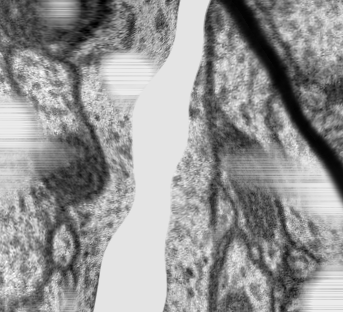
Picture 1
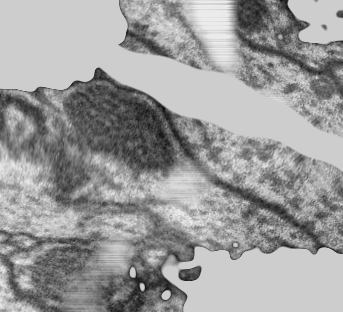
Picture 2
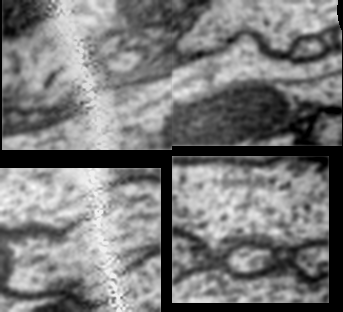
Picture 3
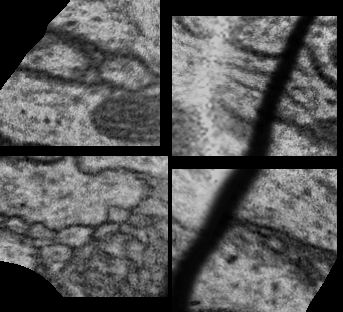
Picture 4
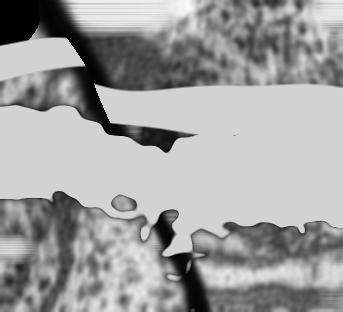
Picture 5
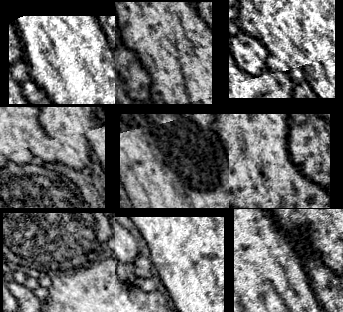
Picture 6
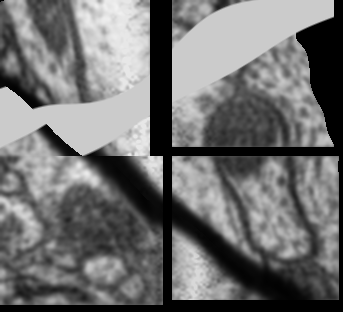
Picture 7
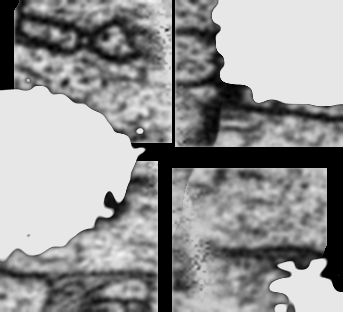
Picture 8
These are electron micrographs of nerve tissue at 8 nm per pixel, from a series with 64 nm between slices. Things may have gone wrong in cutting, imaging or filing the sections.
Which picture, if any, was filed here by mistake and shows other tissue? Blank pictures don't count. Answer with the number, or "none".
5

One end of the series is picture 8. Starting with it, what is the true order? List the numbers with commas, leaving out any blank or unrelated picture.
8, 6, 4, 3, 2, 1, 7

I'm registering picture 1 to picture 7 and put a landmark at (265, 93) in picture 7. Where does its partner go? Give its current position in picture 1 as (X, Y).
(37, 184)

